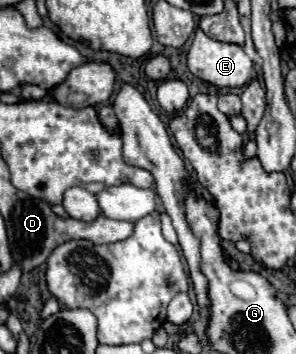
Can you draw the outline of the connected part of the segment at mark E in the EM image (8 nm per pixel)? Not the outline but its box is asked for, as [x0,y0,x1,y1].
[188,29,254,89]

